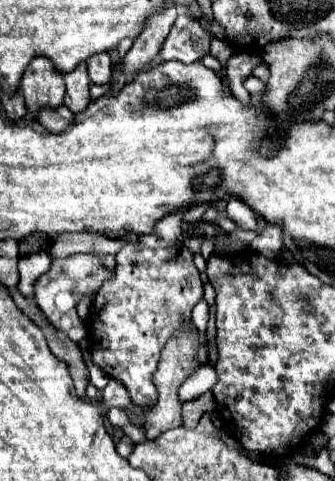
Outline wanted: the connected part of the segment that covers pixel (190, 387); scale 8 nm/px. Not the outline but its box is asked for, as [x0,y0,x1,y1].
[180,368,218,402]

